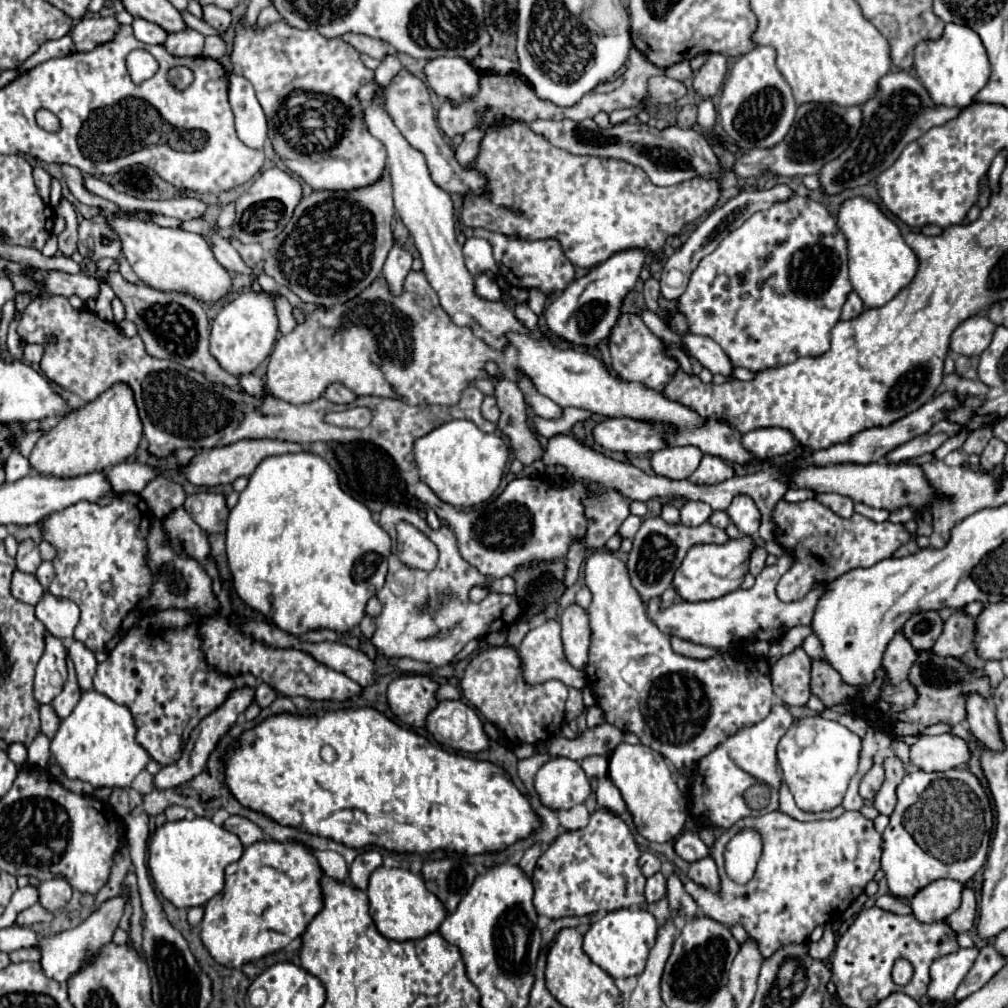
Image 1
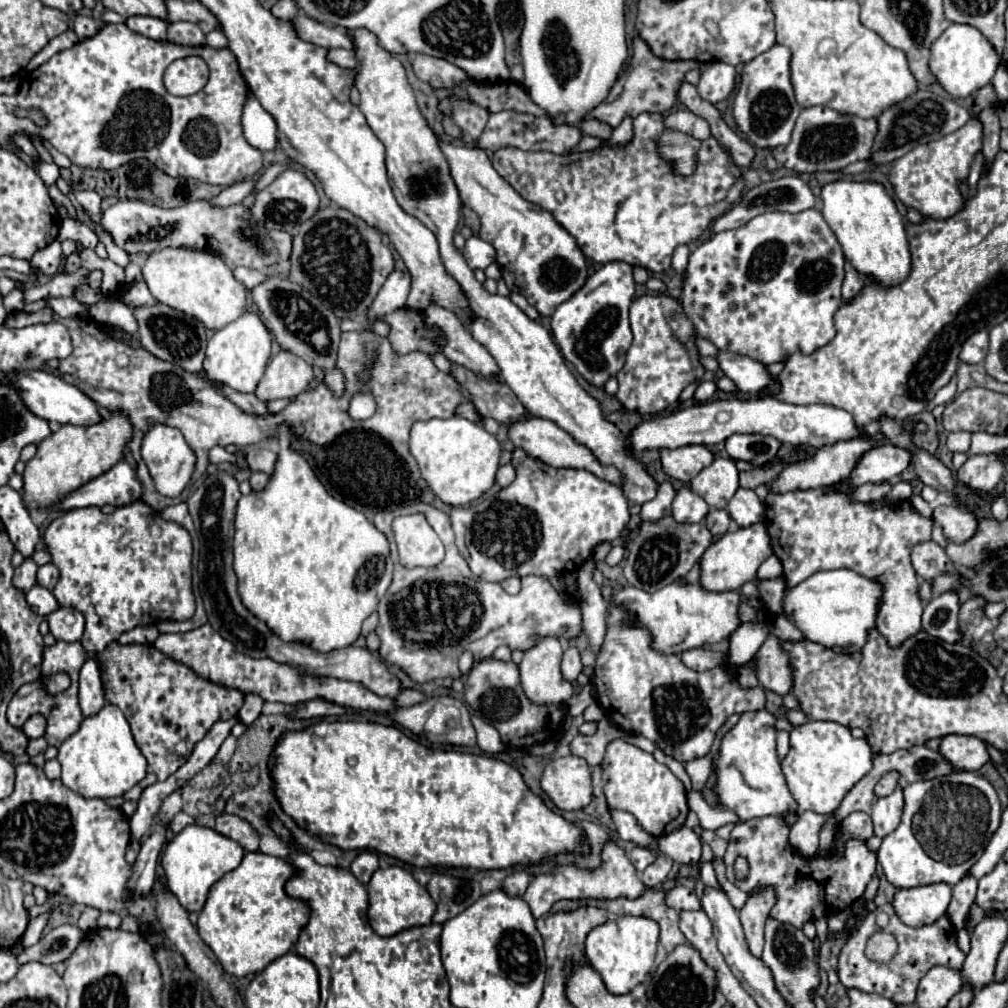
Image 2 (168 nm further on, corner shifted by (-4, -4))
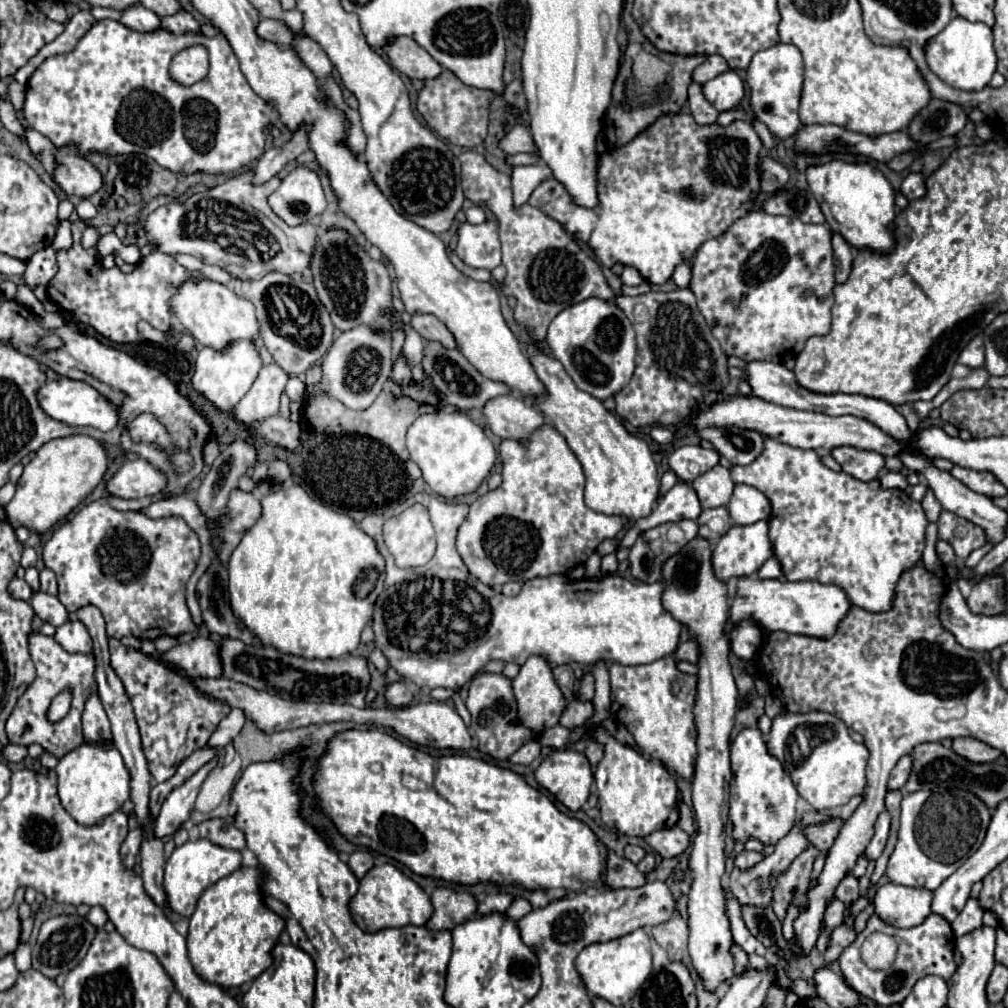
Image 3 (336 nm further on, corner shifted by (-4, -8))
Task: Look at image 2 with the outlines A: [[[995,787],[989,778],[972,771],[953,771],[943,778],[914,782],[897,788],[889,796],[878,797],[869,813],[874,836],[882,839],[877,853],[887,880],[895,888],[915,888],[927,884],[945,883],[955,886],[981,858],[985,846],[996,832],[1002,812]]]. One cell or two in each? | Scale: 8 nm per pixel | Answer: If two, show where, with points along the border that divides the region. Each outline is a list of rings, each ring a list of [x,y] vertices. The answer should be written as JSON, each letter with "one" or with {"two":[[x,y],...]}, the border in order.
{"A":{"two":[[903,786],[903,804],[900,821],[892,832],[882,839]]}}

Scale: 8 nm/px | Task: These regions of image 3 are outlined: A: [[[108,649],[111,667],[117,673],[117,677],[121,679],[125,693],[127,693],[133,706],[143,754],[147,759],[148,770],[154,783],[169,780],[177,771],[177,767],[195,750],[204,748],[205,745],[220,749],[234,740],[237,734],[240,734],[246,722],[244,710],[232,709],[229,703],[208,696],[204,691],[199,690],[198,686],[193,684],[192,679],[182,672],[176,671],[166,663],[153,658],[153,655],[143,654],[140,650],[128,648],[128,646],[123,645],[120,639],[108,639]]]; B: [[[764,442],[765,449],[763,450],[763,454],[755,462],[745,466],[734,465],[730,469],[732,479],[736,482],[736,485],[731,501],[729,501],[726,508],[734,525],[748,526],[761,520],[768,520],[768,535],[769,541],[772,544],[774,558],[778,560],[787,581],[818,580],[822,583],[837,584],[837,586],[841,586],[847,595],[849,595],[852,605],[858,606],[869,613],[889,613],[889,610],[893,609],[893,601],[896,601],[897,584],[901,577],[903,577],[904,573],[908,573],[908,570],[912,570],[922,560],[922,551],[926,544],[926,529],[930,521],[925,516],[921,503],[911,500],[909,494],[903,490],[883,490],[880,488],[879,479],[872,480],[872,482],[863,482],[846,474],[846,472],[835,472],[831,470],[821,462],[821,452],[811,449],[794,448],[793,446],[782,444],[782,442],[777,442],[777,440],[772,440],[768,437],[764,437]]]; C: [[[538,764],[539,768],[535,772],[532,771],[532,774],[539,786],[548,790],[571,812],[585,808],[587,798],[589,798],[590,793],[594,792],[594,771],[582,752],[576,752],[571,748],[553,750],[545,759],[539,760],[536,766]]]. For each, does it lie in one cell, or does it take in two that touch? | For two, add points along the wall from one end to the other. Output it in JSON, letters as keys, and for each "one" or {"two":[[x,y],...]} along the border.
{"A":{"two":[[231,708],[228,714],[216,726],[208,738],[207,744]]},"B":{"two":[[736,484],[752,485],[762,493],[769,502],[771,509],[768,519]]},"C":"one"}

